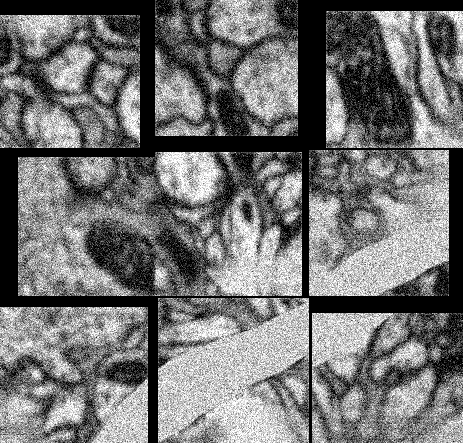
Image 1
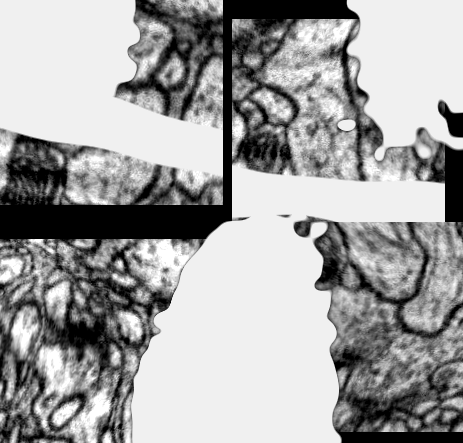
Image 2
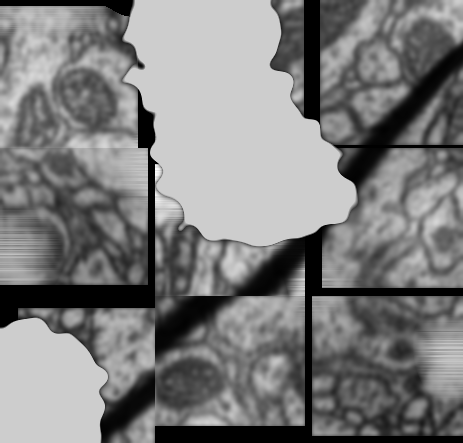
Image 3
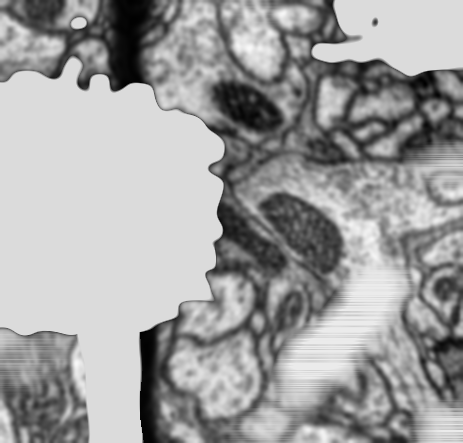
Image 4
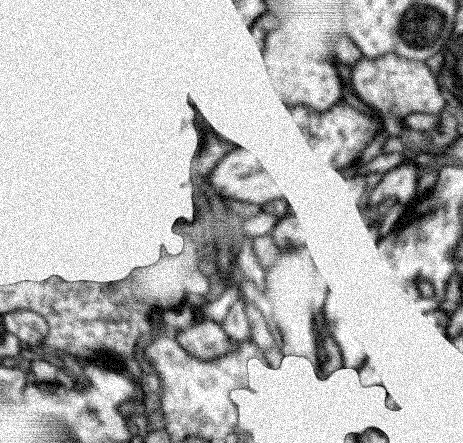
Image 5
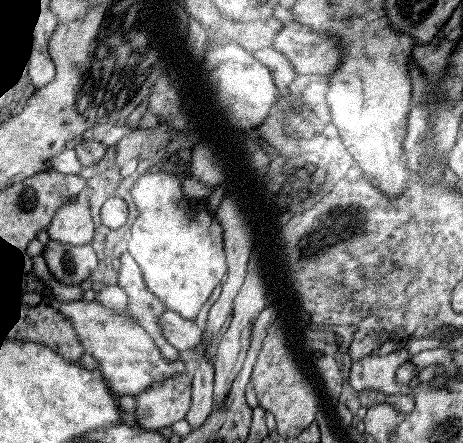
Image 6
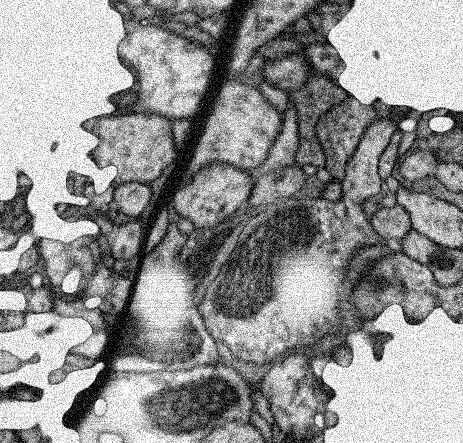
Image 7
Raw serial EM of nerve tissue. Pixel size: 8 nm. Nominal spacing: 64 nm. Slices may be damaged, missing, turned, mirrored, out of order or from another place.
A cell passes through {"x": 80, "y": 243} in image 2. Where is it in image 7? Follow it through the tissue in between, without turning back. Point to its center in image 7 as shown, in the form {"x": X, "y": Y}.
{"x": 134, "y": 198}

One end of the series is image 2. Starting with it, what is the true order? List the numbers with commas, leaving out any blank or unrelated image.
2, 5, 6, 1, 4, 3, 7

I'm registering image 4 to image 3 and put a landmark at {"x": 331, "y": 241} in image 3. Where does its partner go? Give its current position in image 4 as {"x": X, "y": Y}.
{"x": 351, "y": 246}

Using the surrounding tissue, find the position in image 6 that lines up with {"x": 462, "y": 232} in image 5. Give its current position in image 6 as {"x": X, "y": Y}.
{"x": 125, "y": 230}

